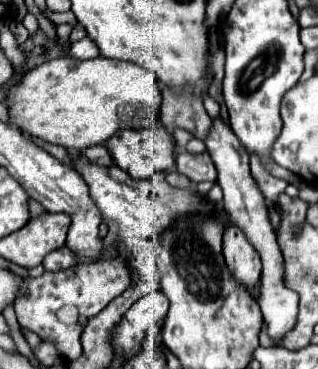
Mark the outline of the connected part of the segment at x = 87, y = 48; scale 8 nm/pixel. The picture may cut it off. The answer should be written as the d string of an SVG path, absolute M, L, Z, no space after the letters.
M84 36L82 40L78 40L78 42L72 44L70 54L74 58L96 58L98 56L98 46L88 36Z

